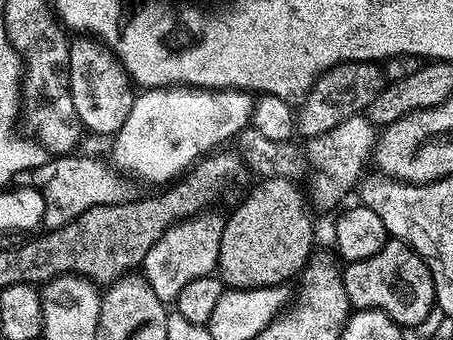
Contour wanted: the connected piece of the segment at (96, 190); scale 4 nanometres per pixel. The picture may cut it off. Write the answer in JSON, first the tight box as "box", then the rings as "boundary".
{"box":[28,154,125,230],"boundary":[[[60,154],[49,158],[42,166],[32,169],[28,174],[28,182],[41,192],[44,198],[43,225],[50,230],[60,228],[94,206],[123,203],[125,193],[120,193],[122,190],[120,180],[113,176],[113,167],[110,164],[109,166],[96,158],[86,156],[78,158],[76,154]]]}

